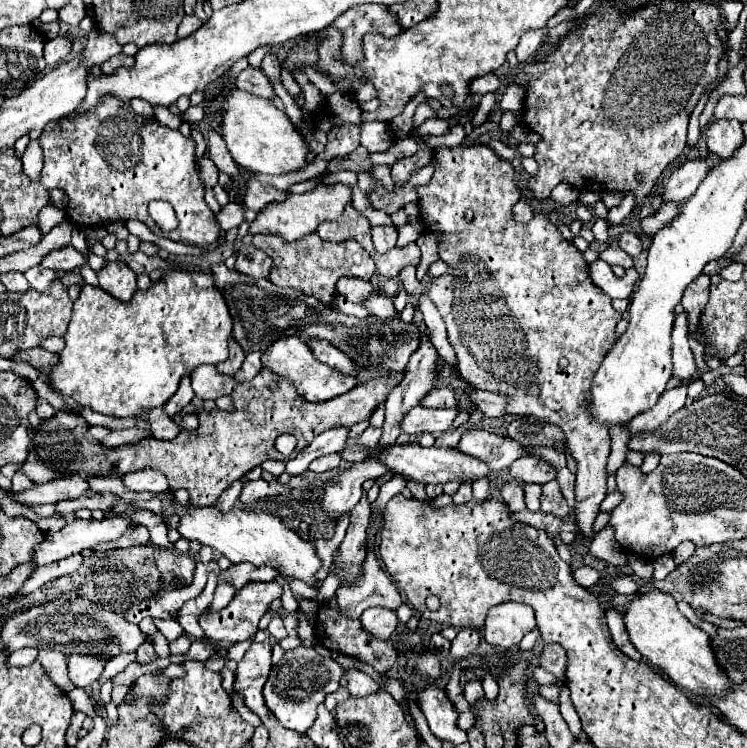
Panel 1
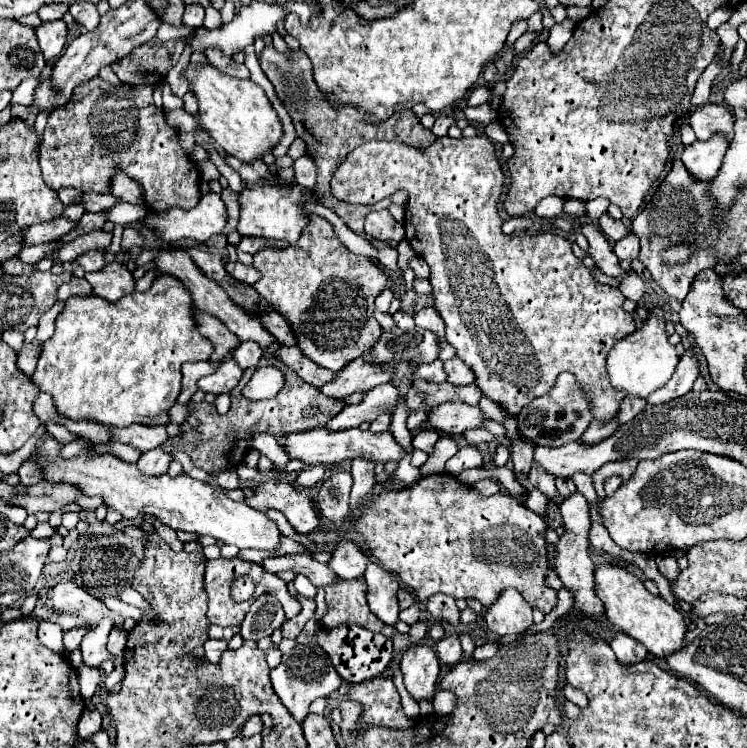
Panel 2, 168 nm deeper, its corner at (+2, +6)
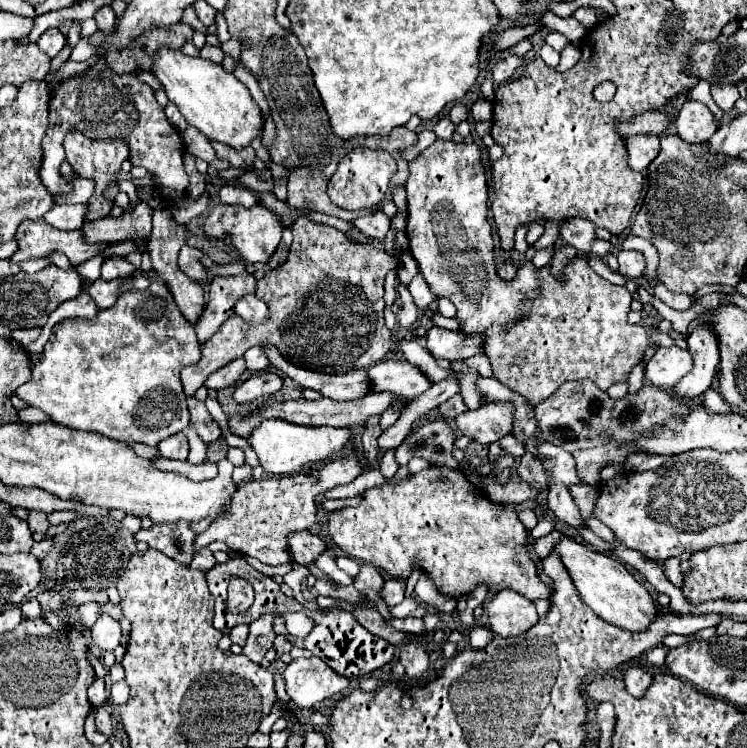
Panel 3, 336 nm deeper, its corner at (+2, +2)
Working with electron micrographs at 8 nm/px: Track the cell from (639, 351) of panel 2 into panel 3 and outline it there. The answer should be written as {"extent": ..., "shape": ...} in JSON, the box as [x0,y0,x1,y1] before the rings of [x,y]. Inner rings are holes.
{"extent":[643,347,693,389],"shape":[[[657,347],[653,357],[643,363],[645,381],[655,387],[671,389],[693,365],[693,359],[687,349],[679,347]]]}

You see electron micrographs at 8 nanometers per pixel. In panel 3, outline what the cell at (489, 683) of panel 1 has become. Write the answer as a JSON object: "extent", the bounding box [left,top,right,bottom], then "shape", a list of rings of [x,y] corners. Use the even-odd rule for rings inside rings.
{"extent":[469,623,493,650],"shape":[[[477,623],[473,625],[473,629],[469,632],[470,644],[473,649],[481,650],[493,639],[493,633],[486,627],[489,626]]]}

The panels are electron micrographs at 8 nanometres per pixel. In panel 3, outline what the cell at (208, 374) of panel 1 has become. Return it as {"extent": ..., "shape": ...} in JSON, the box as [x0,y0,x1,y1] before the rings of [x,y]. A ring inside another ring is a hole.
{"extent":[205,357,245,391],"shape":[[[239,357],[239,359],[231,361],[229,365],[221,367],[219,371],[211,373],[209,379],[205,381],[205,387],[207,389],[215,389],[215,391],[225,389],[225,387],[233,387],[239,381],[239,377],[241,377],[243,371],[245,371],[245,359]]]}

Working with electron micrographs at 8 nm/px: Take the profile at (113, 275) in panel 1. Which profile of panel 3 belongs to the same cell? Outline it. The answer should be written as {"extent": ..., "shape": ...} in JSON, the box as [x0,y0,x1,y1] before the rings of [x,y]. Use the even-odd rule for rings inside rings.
{"extent":[89,275,135,309],"shape":[[[129,275],[125,279],[119,279],[119,281],[103,281],[103,279],[97,279],[89,285],[89,295],[93,297],[93,301],[97,303],[99,309],[109,309],[115,305],[117,297],[119,297],[119,287],[123,283],[131,283],[135,279],[135,275]]]}

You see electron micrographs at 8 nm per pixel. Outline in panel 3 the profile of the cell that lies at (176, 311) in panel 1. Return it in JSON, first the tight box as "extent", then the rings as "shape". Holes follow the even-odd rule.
{"extent":[15,281,201,445],"shape":[[[153,281],[145,291],[131,289],[121,293],[111,309],[99,311],[93,319],[75,317],[57,323],[45,345],[43,361],[33,367],[33,377],[17,387],[15,393],[29,405],[45,411],[59,425],[109,435],[109,439],[117,441],[157,445],[189,425],[179,373],[199,359],[201,345],[193,325],[177,309],[167,285]]]}

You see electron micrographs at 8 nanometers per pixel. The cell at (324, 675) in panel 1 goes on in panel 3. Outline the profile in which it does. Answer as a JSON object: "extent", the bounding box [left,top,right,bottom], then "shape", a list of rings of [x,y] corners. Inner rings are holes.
{"extent":[283,657,349,709],"shape":[[[319,657],[293,659],[283,677],[287,681],[287,695],[297,709],[311,709],[315,703],[349,687],[349,679],[337,675]]]}

